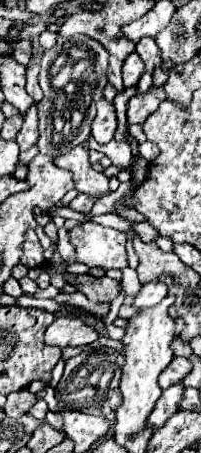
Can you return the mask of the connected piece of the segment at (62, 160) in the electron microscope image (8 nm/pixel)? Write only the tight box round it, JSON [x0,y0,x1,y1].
[53,147,111,199]

